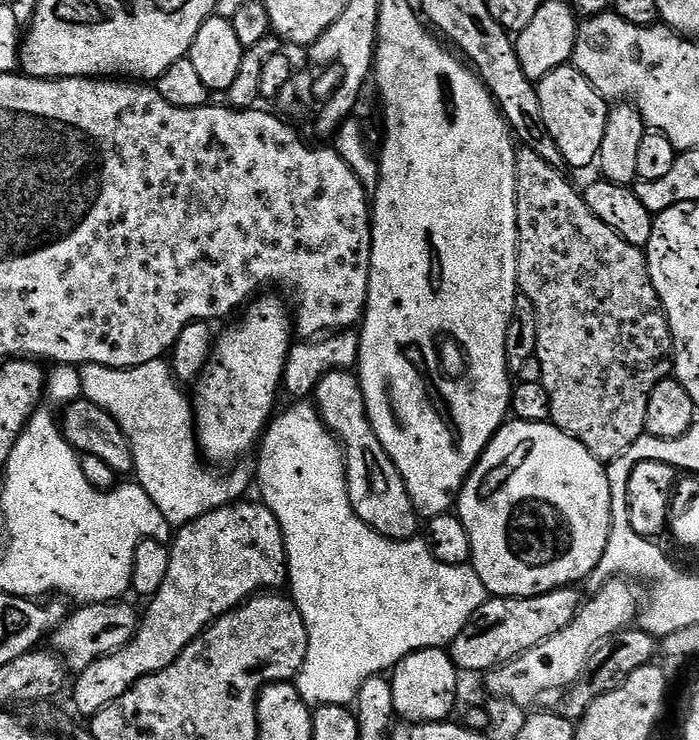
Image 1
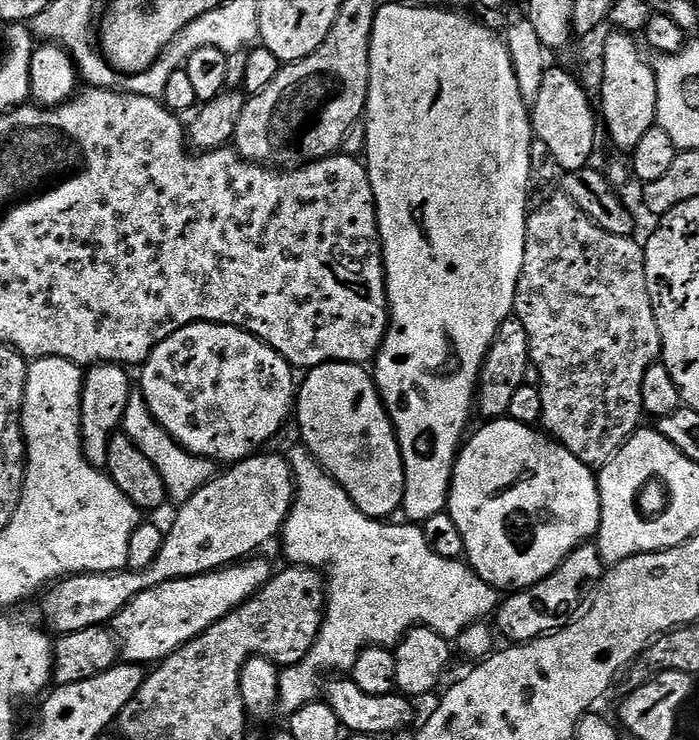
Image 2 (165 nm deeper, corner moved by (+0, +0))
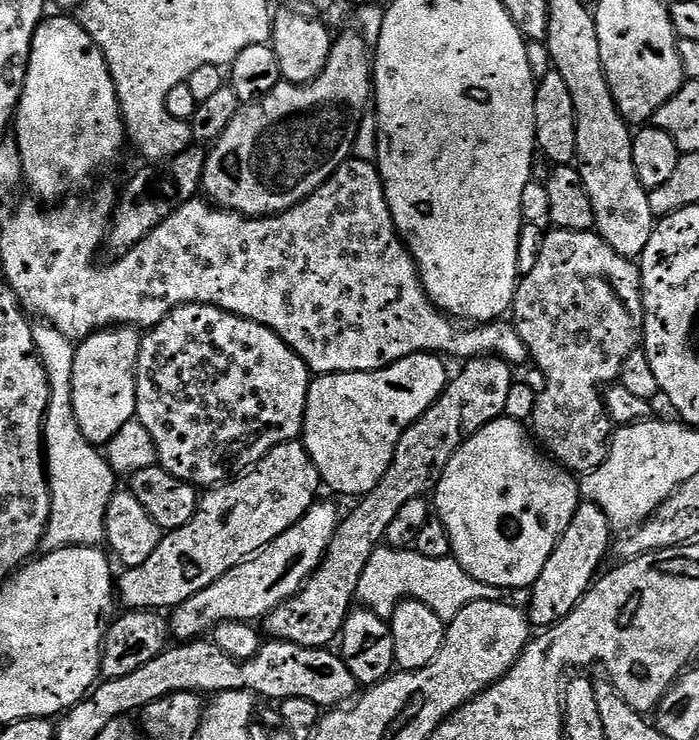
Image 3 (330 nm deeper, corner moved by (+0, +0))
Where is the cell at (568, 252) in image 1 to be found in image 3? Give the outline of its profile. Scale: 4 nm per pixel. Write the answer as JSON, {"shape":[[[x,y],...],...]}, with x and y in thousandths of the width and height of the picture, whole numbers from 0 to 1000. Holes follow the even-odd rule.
{"shape":[[[798,307],[788,312],[780,316],[761,364],[742,374],[730,427],[738,450],[755,469],[757,482],[781,511],[778,530],[767,536],[760,582],[771,604],[797,627],[820,641],[840,641],[858,632],[870,618],[878,582],[861,526],[886,515],[896,484],[904,476],[917,474],[921,462],[921,391],[916,388],[914,361],[900,347],[881,342],[857,314],[823,314]]]}

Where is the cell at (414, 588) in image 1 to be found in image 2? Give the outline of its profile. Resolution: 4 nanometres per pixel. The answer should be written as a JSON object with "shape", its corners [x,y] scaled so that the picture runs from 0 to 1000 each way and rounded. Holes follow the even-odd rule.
{"shape":[[[425,603],[418,612],[409,616],[412,630],[418,634],[418,647],[421,650],[421,674],[418,686],[412,691],[412,699],[403,715],[403,731],[406,730],[406,751],[413,764],[433,765],[438,768],[451,768],[454,770],[466,772],[466,820],[464,823],[464,839],[458,847],[455,862],[449,868],[449,873],[438,884],[438,889],[431,892],[422,900],[412,900],[402,907],[401,911],[401,945],[398,947],[399,961],[406,965],[425,962],[435,951],[442,951],[446,946],[454,945],[461,935],[461,919],[458,924],[458,912],[462,908],[475,908],[469,911],[498,911],[502,909],[506,895],[512,895],[512,884],[519,876],[536,873],[539,876],[561,876],[571,870],[574,862],[578,861],[588,849],[599,849],[602,846],[621,851],[628,859],[637,865],[647,868],[660,859],[675,843],[685,843],[697,839],[700,834],[708,828],[710,823],[718,815],[718,805],[711,796],[704,795],[694,784],[670,766],[662,755],[645,757],[644,754],[627,754],[627,749],[621,749],[621,743],[615,743],[614,735],[609,732],[609,722],[605,712],[595,705],[571,705],[572,708],[561,708],[567,705],[551,705],[548,703],[536,703],[524,695],[518,695],[518,689],[512,689],[512,684],[506,684],[506,678],[501,678],[501,668],[495,668],[495,662],[489,662],[489,657],[484,657],[484,651],[475,642],[459,632],[456,624],[446,616],[445,611],[433,603]]]}

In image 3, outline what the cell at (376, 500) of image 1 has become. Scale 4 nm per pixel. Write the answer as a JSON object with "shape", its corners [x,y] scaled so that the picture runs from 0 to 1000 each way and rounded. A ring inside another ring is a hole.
{"shape":[[[594,476],[581,484],[575,484],[567,492],[559,492],[555,497],[548,497],[539,503],[479,503],[471,508],[454,507],[451,512],[441,520],[441,536],[438,538],[438,559],[435,561],[435,581],[432,585],[432,599],[443,614],[443,619],[449,624],[449,630],[455,635],[462,658],[465,661],[476,659],[486,670],[504,670],[502,673],[514,673],[529,668],[529,662],[535,662],[535,657],[541,657],[541,651],[546,651],[546,646],[552,641],[552,635],[558,630],[558,624],[564,619],[564,608],[569,603],[569,597],[575,592],[575,586],[582,578],[617,549],[621,542],[635,530],[635,523],[641,520],[644,512],[644,501],[622,476]]]}

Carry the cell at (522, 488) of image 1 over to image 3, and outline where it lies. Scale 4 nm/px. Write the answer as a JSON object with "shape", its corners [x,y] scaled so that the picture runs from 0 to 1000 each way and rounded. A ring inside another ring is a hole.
{"shape":[[[725,565],[708,568],[695,577],[687,578],[652,609],[649,619],[644,619],[632,646],[624,654],[621,674],[624,674],[624,681],[621,676],[621,692],[638,711],[638,722],[644,722],[649,755],[664,766],[667,776],[684,781],[684,786],[717,797],[725,797],[725,795],[760,796],[763,786],[770,781],[770,776],[775,776],[775,765],[781,765],[787,749],[793,749],[798,732],[805,727],[810,711],[815,711],[815,700],[821,700],[821,689],[833,680],[825,645],[814,638],[811,632],[797,627],[794,622],[780,615],[764,599],[757,580],[745,569]]]}

